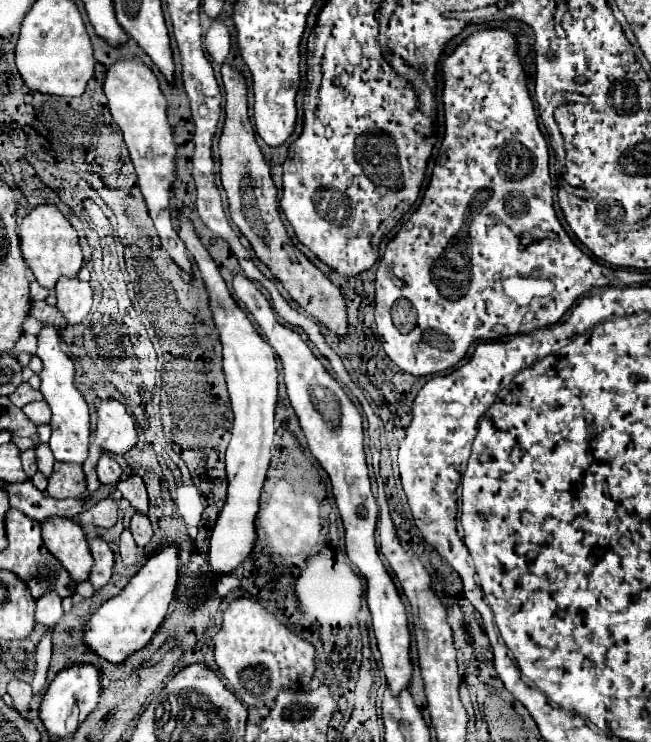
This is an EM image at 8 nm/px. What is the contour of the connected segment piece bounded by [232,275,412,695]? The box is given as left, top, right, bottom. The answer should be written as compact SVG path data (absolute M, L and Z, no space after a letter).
M236 275L232 287L236 297L246 305L258 327L264 331L268 343L278 353L284 367L288 399L300 419L300 427L308 439L308 447L330 475L334 501L338 505L346 529L346 553L350 561L360 569L360 573L366 577L366 603L372 613L372 627L378 641L378 649L382 653L382 667L388 679L388 687L394 695L400 695L400 691L410 689L412 685L410 629L404 603L398 597L396 585L388 575L374 541L378 505L370 491L370 477L364 455L362 415L358 407L350 401L350 397L344 393L344 389L326 373L320 359L312 355L310 347L302 341L302 337L294 329L288 329L278 321L270 301L260 293L260 289L250 279L246 279L244 275Z

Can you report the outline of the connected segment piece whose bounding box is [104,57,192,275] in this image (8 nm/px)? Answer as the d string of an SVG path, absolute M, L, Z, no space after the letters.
M138 57L122 59L108 69L104 79L104 93L108 97L108 107L114 117L114 123L120 127L124 135L130 159L138 173L140 191L146 199L160 241L172 257L172 261L176 261L180 269L192 275L192 263L186 255L186 247L180 241L178 231L172 227L170 217L170 191L176 181L176 143L166 115L166 97L162 95L154 73Z

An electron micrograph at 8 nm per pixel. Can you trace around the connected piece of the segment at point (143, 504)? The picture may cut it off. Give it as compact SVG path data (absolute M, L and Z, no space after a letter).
M130 475L128 479L120 481L118 491L122 493L124 499L130 501L134 509L138 509L138 513L148 513L148 495L146 495L146 487L140 475Z

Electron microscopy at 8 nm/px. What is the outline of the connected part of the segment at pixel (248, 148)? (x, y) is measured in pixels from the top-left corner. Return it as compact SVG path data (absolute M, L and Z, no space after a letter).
M222 65L222 85L226 89L226 123L220 135L220 179L228 195L228 211L236 227L252 245L256 257L272 271L274 279L282 283L290 299L306 313L318 319L336 337L346 337L348 315L346 303L336 285L326 279L292 243L278 213L278 189L270 177L270 167L256 143L254 129L248 117L248 85L240 71L232 65Z

